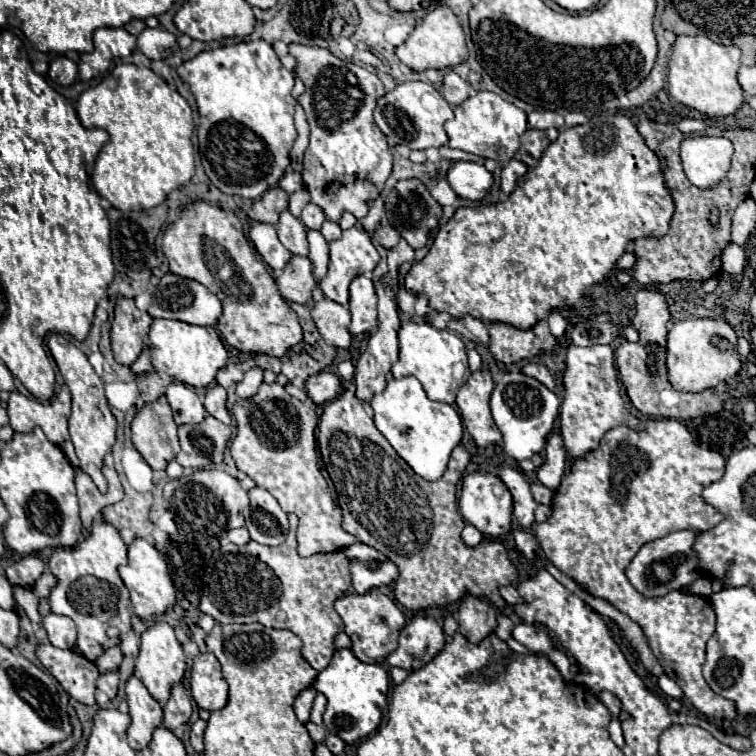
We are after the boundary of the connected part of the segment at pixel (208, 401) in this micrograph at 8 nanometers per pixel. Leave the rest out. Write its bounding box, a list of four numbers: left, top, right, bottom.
[203,385,231,425]

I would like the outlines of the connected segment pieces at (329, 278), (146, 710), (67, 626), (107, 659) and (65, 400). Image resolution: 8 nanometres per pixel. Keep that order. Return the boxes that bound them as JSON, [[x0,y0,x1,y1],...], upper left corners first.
[[319,227,379,307],[125,677,163,751],[43,613,77,649],[95,647,123,673],[7,387,71,445]]

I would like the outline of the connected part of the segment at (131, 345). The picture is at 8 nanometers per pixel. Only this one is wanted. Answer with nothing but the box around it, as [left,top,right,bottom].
[111,299,151,365]

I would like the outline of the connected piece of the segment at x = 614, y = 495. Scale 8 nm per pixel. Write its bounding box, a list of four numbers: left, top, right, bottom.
[535,419,735,721]

